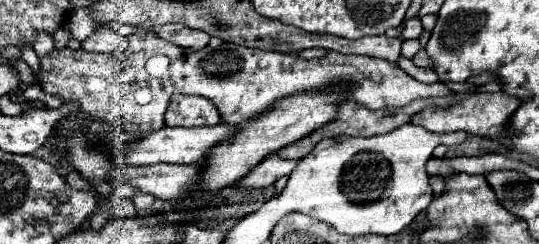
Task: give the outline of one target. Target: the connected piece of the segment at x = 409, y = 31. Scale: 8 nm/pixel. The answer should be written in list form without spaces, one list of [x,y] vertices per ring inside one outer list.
[[[419,17],[409,19],[409,21],[405,23],[405,27],[403,27],[403,39],[419,39],[421,33],[423,33],[423,27],[421,27]]]

